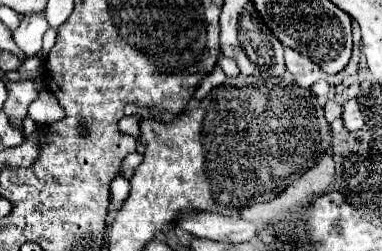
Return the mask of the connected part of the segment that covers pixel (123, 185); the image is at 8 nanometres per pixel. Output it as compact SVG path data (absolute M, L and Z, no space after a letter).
M121 174L121 176L117 176L117 178L111 182L111 208L109 208L109 224L115 221L119 211L119 206L127 200L129 190L131 190L131 184L129 184L127 174Z

